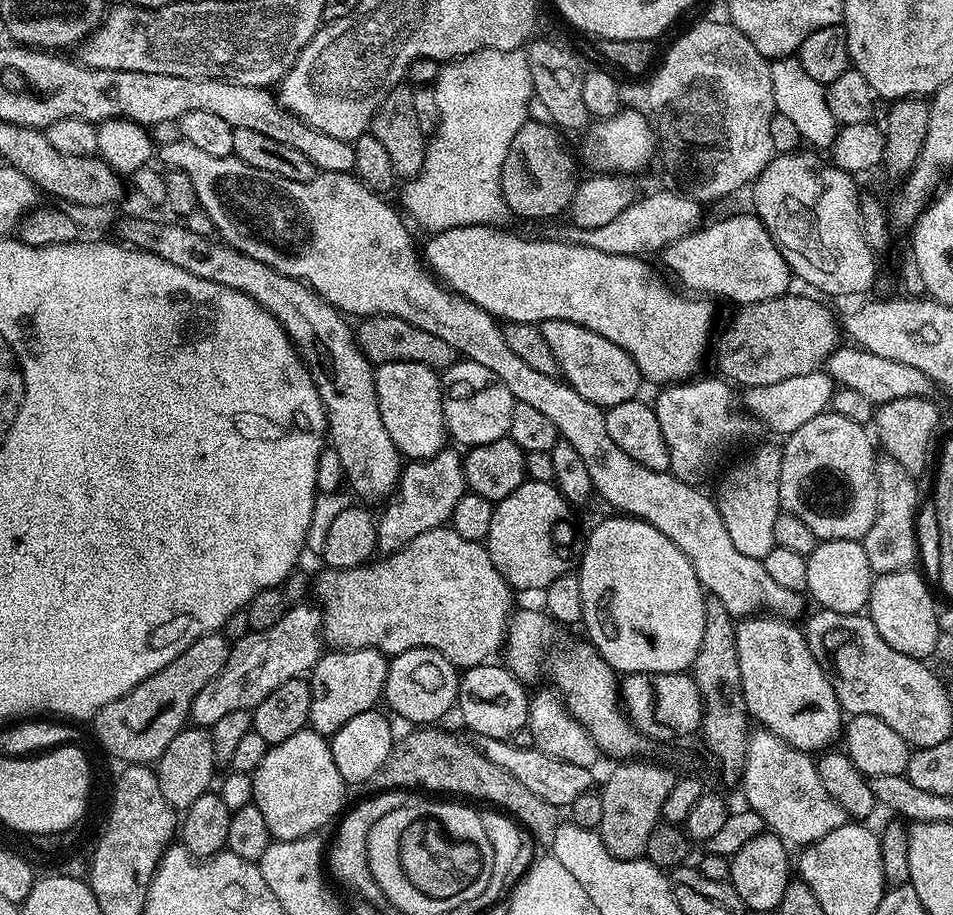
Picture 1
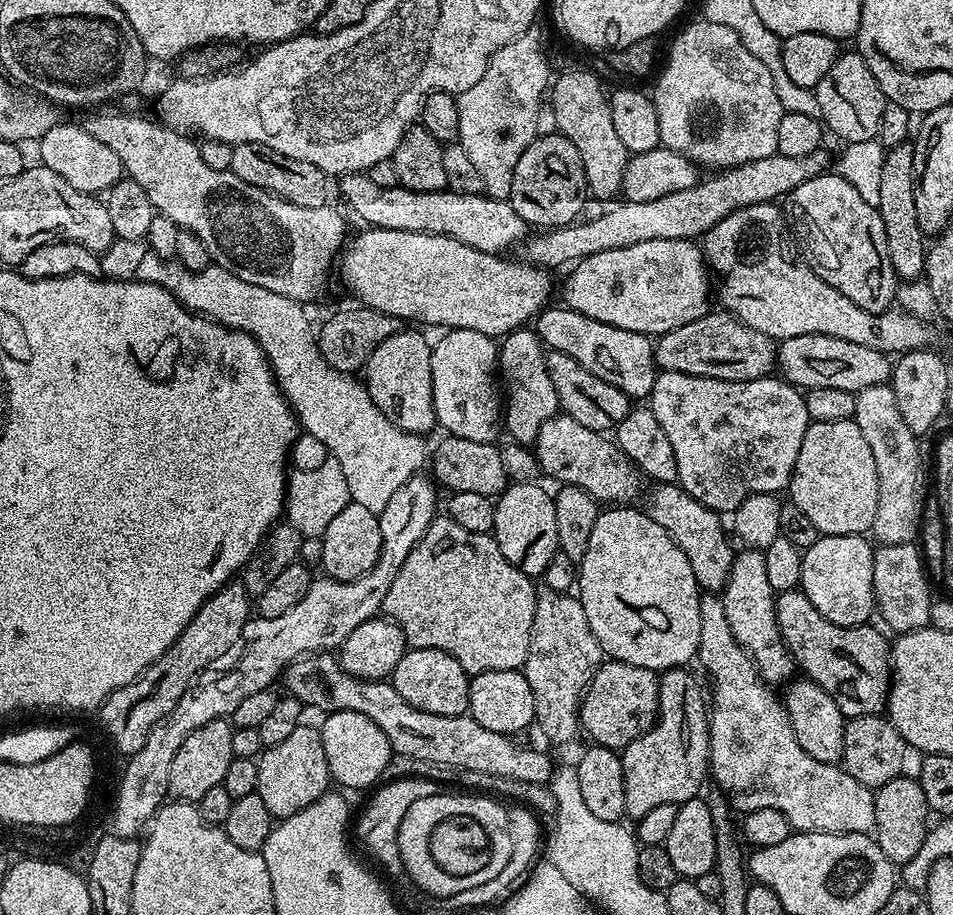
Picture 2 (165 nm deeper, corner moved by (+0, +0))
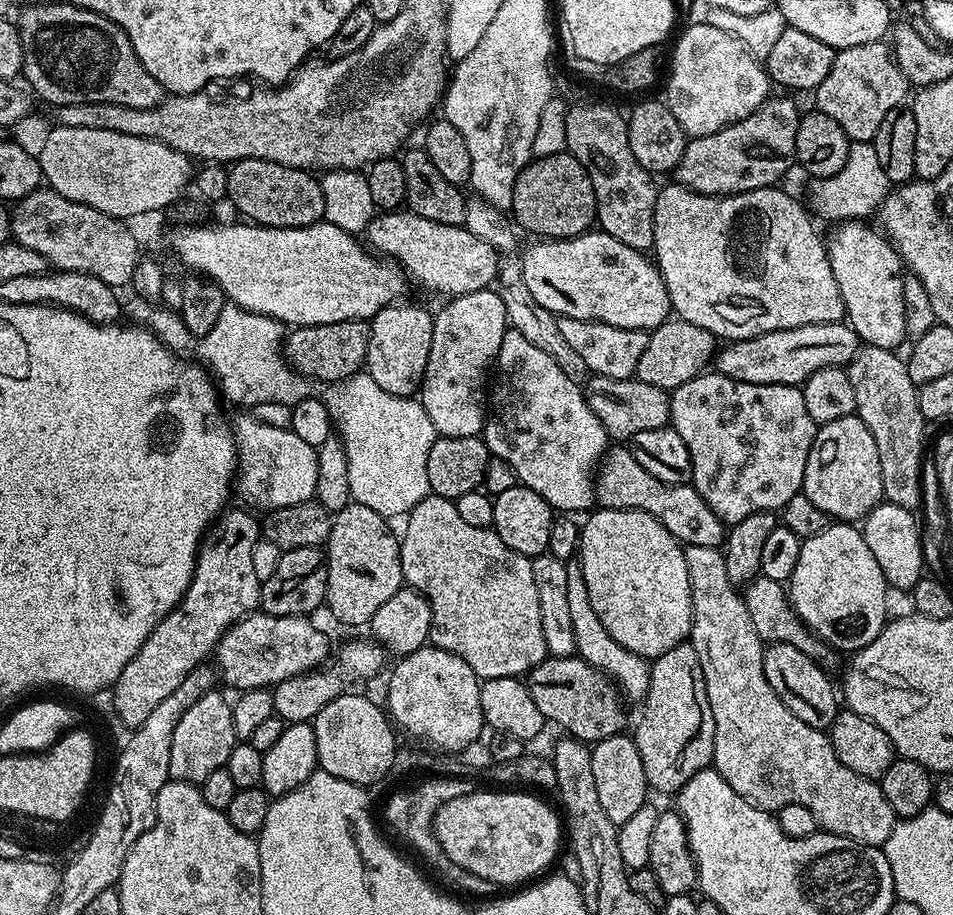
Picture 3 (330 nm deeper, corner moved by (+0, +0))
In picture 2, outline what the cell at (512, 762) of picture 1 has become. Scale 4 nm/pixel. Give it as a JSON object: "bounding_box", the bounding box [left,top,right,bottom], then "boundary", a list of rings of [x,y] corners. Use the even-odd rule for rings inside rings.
{"bounding_box":[282,652,554,786],"boundary":[[[317,652],[311,656],[302,656],[299,660],[284,669],[282,684],[285,684],[287,695],[296,697],[301,704],[309,709],[317,708],[320,714],[354,710],[354,714],[366,714],[382,734],[390,742],[393,753],[406,758],[422,758],[426,762],[445,764],[449,770],[463,770],[464,772],[481,772],[487,776],[501,776],[514,778],[522,786],[528,784],[547,785],[551,781],[554,763],[540,748],[523,748],[510,736],[503,736],[494,730],[486,730],[486,726],[478,726],[471,714],[462,716],[443,716],[442,714],[426,714],[426,710],[418,710],[398,694],[398,690],[387,679],[363,680],[350,674],[341,666],[339,659],[332,652]]]}

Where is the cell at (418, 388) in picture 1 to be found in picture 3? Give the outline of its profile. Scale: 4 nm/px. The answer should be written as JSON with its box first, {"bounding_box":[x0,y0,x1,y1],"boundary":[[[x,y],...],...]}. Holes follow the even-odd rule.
{"bounding_box":[364,302,434,397],"boundary":[[[397,302],[386,306],[382,310],[378,310],[378,314],[372,316],[370,321],[370,346],[364,362],[368,376],[374,378],[374,382],[378,382],[378,386],[382,386],[382,390],[386,390],[388,394],[415,397],[420,391],[420,385],[424,383],[426,362],[430,358],[430,338],[434,338],[433,313],[427,312],[420,304],[404,303]]]}

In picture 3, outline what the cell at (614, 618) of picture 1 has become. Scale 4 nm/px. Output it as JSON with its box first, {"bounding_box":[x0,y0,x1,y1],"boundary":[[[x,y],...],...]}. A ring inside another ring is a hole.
{"bounding_box":[578,507,692,658],"boundary":[[[597,507],[588,518],[588,521],[583,521],[580,530],[578,559],[582,566],[586,590],[590,594],[590,606],[594,606],[594,614],[598,614],[598,622],[602,622],[602,626],[606,626],[610,638],[614,638],[614,642],[626,646],[626,650],[645,658],[661,656],[666,654],[666,650],[674,650],[674,646],[685,643],[692,635],[692,599],[690,598],[690,578],[686,574],[684,548],[680,541],[674,539],[670,534],[670,530],[666,530],[666,526],[659,524],[650,514],[639,512],[638,510]]]}

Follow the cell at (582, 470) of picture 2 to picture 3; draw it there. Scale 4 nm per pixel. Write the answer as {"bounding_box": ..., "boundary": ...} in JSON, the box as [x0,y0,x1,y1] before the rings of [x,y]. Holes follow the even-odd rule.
{"bounding_box":[594,446,726,548],"boundary":[[[612,446],[599,461],[594,472],[596,481],[595,503],[601,508],[629,508],[650,514],[676,540],[684,546],[710,546],[720,548],[726,539],[726,525],[723,520],[706,506],[706,498],[698,494],[691,483],[671,484],[662,482],[662,478],[654,478],[650,470],[646,470],[638,458],[634,458],[631,447]]]}

